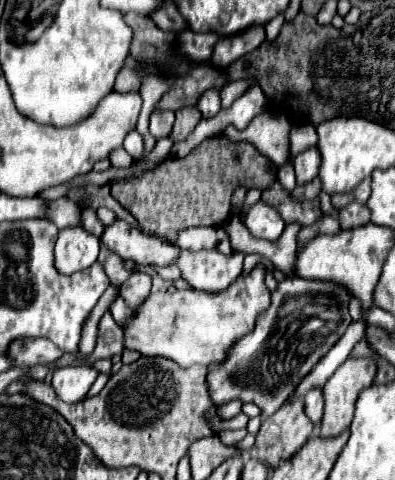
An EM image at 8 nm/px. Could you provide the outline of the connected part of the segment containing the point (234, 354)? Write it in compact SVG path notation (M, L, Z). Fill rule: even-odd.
M288 276L278 284L278 290L272 292L270 308L258 318L252 334L244 336L244 340L236 342L228 354L228 360L222 366L210 366L208 384L210 396L216 406L240 398L242 402L254 402L262 410L262 418L272 416L294 392L298 382L314 368L314 364L344 336L348 324L352 322L348 314L350 292L338 284L322 282L322 280L304 280L298 276ZM220 370L230 374L230 378L220 378Z

